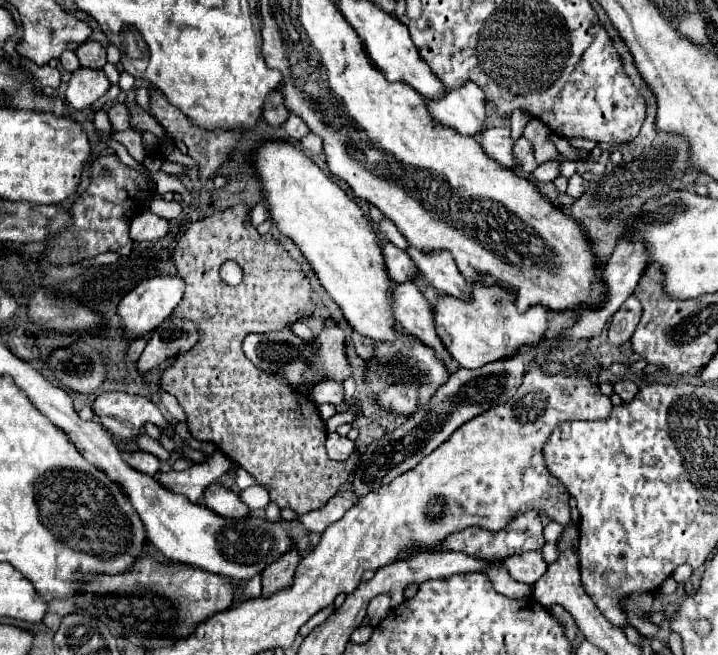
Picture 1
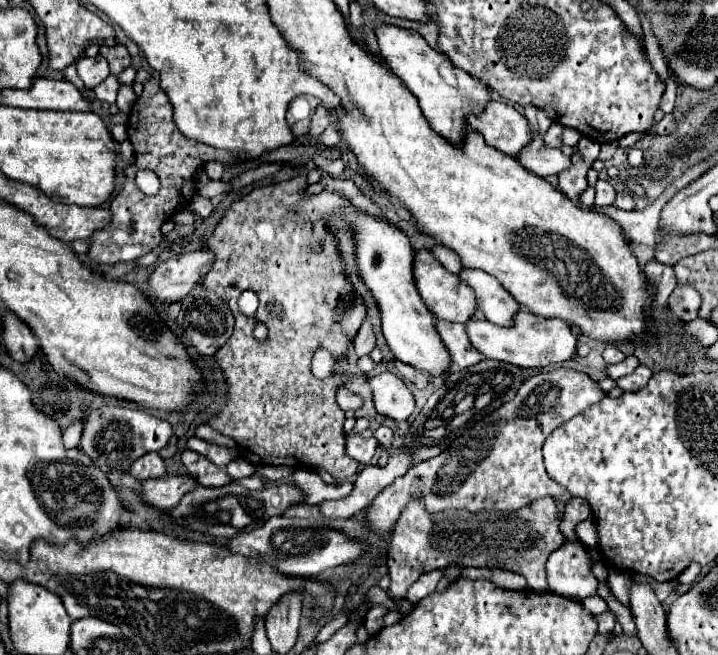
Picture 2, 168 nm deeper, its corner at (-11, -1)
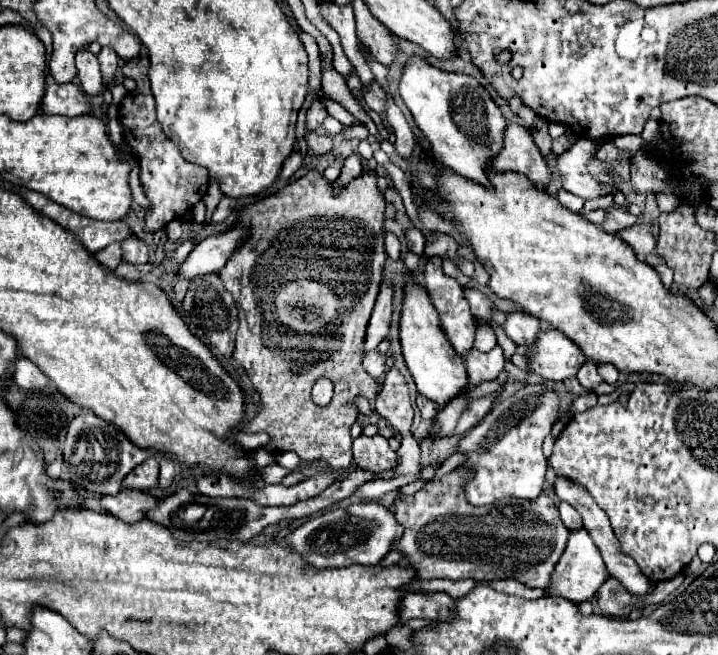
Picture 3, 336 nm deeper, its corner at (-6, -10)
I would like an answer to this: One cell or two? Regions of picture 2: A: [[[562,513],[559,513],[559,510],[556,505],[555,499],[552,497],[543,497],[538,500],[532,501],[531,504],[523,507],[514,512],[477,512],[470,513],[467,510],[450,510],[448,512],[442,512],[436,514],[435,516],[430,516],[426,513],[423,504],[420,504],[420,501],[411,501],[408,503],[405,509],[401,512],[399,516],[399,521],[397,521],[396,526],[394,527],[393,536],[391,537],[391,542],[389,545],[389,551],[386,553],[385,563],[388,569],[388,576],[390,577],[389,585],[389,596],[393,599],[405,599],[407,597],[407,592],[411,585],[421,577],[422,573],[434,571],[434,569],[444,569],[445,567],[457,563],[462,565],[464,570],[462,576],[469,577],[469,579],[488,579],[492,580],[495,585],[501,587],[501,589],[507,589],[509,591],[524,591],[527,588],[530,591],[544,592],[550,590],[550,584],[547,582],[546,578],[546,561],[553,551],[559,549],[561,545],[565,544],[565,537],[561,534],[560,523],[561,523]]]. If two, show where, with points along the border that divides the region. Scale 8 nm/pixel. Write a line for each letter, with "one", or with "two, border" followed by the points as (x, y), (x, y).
A: two, border (464, 568), (484, 566), (513, 570), (526, 580), (528, 587)

